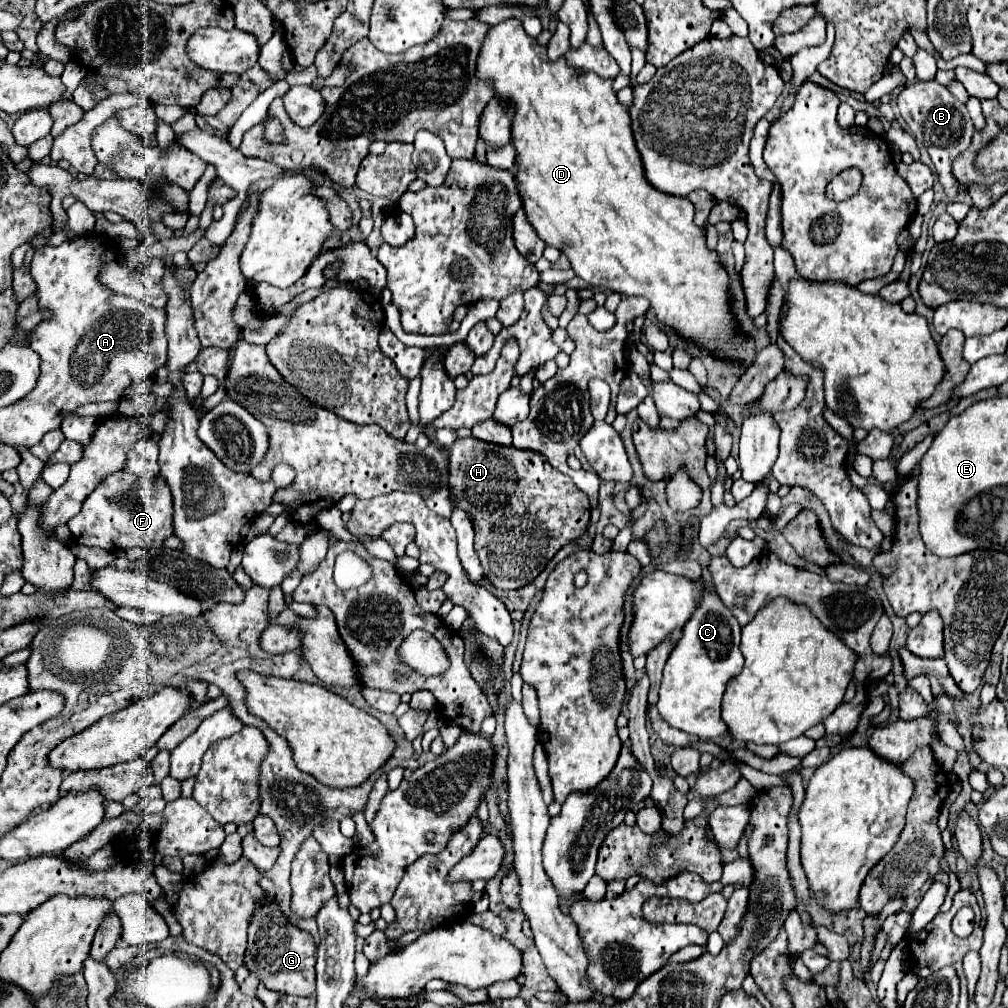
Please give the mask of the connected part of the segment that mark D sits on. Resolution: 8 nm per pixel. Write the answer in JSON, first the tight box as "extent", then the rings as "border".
{"extent":[475,19,755,369],"border":[[[517,19],[503,21],[503,23],[499,23],[499,25],[495,25],[495,27],[491,27],[487,31],[487,35],[483,39],[483,45],[479,49],[475,77],[481,79],[481,81],[493,83],[495,95],[505,105],[511,105],[515,109],[513,121],[511,121],[511,141],[513,141],[513,147],[517,151],[513,175],[515,175],[515,183],[519,187],[519,197],[523,201],[523,209],[525,209],[527,221],[531,223],[531,227],[535,229],[539,239],[545,241],[549,247],[555,247],[561,253],[565,253],[569,263],[571,263],[571,269],[585,283],[589,283],[593,287],[607,287],[607,289],[611,289],[615,293],[621,293],[621,295],[643,295],[643,297],[647,297],[651,301],[651,309],[655,309],[657,319],[663,325],[671,325],[681,337],[693,339],[695,343],[707,347],[709,351],[719,353],[721,357],[739,359],[743,363],[743,367],[747,369],[753,363],[753,359],[755,359],[755,343],[753,343],[753,339],[749,339],[749,337],[745,337],[745,335],[741,335],[737,331],[739,325],[737,325],[737,321],[735,321],[735,317],[731,313],[731,307],[729,307],[729,291],[727,291],[729,289],[729,275],[719,265],[717,253],[707,249],[703,229],[693,223],[693,211],[695,209],[691,207],[691,201],[689,199],[675,199],[673,195],[663,195],[663,193],[655,191],[643,179],[643,165],[639,163],[639,151],[635,151],[635,141],[631,139],[629,111],[627,111],[625,105],[619,103],[619,99],[617,99],[617,95],[613,91],[613,79],[603,79],[603,77],[599,77],[599,75],[595,75],[591,71],[587,71],[587,73],[577,71],[577,69],[567,65],[565,57],[561,57],[557,61],[551,61],[547,57],[547,47],[539,45],[533,37],[529,37],[525,33],[521,21],[517,21]]]}

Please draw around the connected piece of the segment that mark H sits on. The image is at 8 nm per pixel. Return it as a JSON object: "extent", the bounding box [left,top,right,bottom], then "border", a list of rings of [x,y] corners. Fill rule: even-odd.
{"extent":[449,437,591,591],"border":[[[467,437],[467,439],[457,439],[457,441],[453,443],[451,453],[449,453],[449,465],[451,465],[451,479],[449,479],[449,483],[451,483],[451,493],[453,493],[453,497],[455,497],[455,501],[457,501],[457,505],[463,507],[463,511],[467,511],[467,515],[473,519],[473,525],[475,525],[475,551],[477,551],[477,555],[479,555],[479,559],[481,559],[481,565],[483,565],[483,569],[485,569],[487,581],[489,581],[493,587],[497,587],[497,589],[511,591],[511,589],[521,589],[521,587],[525,587],[527,583],[531,583],[531,581],[545,569],[545,565],[555,557],[555,553],[557,553],[563,545],[577,541],[577,539],[585,533],[585,529],[587,529],[587,525],[589,525],[589,511],[591,511],[591,505],[589,505],[587,495],[585,495],[583,491],[579,491],[579,489],[575,487],[575,483],[573,483],[571,479],[567,479],[567,475],[555,471],[555,469],[547,463],[547,459],[543,459],[543,455],[539,455],[539,453],[533,453],[533,451],[515,451],[513,447],[491,447],[491,443],[479,443],[479,439],[475,439],[475,437]]]}

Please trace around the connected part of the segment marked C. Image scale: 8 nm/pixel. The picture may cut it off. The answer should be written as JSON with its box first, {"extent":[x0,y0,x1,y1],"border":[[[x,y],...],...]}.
{"extent":[659,589,743,739],"border":[[[705,589],[695,613],[683,627],[683,635],[673,647],[659,687],[659,715],[675,729],[695,735],[699,739],[715,739],[727,733],[721,719],[721,697],[727,683],[743,669],[743,655],[739,651],[741,625],[727,611],[719,595]]]}

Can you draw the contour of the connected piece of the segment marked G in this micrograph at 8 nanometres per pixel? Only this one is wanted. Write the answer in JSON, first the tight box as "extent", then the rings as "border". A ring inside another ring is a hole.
{"extent":[245,893,317,997],"border":[[[265,893],[265,899],[255,903],[257,903],[257,909],[247,927],[245,967],[249,969],[249,973],[255,973],[259,981],[271,991],[297,995],[297,997],[311,997],[315,991],[315,951],[317,951],[313,937],[307,931],[301,931],[299,927],[291,925],[289,919],[283,915],[283,911],[275,907],[275,893]]]}

